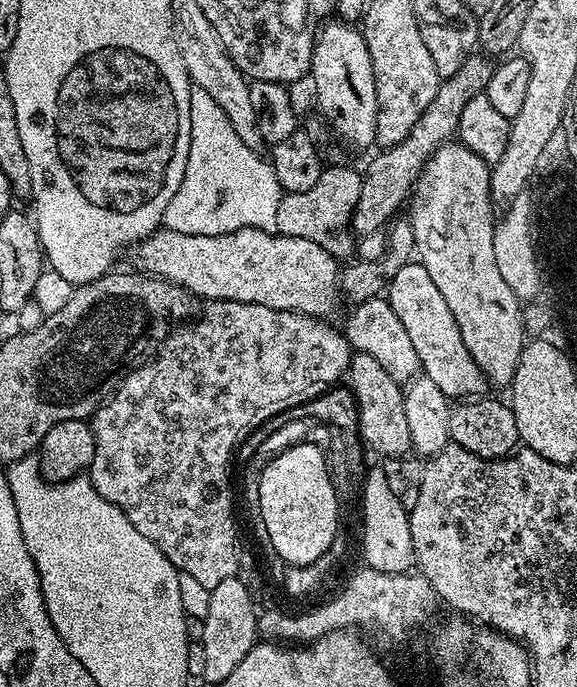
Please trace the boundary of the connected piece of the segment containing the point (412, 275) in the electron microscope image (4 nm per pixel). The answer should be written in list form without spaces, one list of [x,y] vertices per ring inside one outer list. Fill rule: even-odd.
[[[409,262],[394,274],[392,283],[387,285],[386,299],[388,305],[398,316],[398,322],[406,326],[406,334],[410,334],[410,342],[414,342],[414,350],[420,359],[423,375],[428,376],[444,397],[476,398],[486,388],[484,371],[476,365],[470,350],[466,350],[466,342],[462,342],[462,334],[458,330],[458,322],[454,314],[450,314],[450,306],[446,306],[446,298],[442,298],[442,290],[434,286],[430,274],[418,262]]]

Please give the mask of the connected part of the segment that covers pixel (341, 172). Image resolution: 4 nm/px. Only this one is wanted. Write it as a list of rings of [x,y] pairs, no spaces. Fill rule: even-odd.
[[[325,167],[318,182],[314,182],[310,190],[284,192],[282,198],[275,201],[275,231],[282,236],[306,238],[310,242],[321,244],[334,257],[348,256],[354,252],[354,236],[348,227],[352,223],[355,206],[358,205],[360,190],[362,180],[359,171],[355,172],[352,168]]]

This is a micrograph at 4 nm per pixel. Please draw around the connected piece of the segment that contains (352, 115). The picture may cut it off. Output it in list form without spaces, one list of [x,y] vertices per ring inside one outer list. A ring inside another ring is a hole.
[[[325,23],[316,37],[316,49],[312,51],[310,81],[316,87],[316,100],[328,119],[328,124],[344,140],[356,148],[373,147],[376,144],[376,83],[372,73],[370,54],[366,50],[363,31],[348,24]]]

